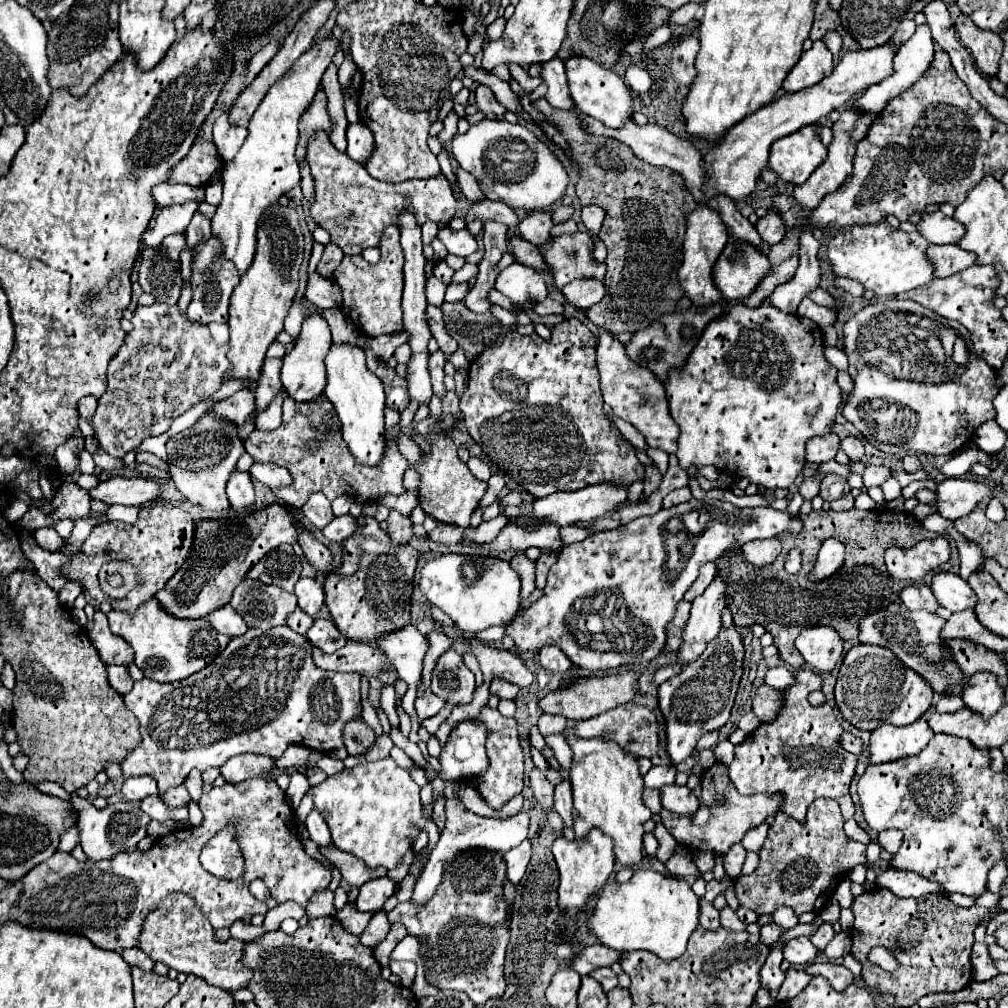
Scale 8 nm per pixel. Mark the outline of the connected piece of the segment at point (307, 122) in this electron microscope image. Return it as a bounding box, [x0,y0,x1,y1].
[297,90,331,160]

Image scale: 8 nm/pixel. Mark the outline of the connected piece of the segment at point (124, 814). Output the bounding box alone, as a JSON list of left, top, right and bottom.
[70,792,149,862]

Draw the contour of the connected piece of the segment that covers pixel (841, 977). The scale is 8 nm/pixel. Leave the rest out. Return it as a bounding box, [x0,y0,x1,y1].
[805,962,853,990]

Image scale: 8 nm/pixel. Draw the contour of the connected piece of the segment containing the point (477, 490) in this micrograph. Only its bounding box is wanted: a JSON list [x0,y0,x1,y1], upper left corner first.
[415,418,487,528]

